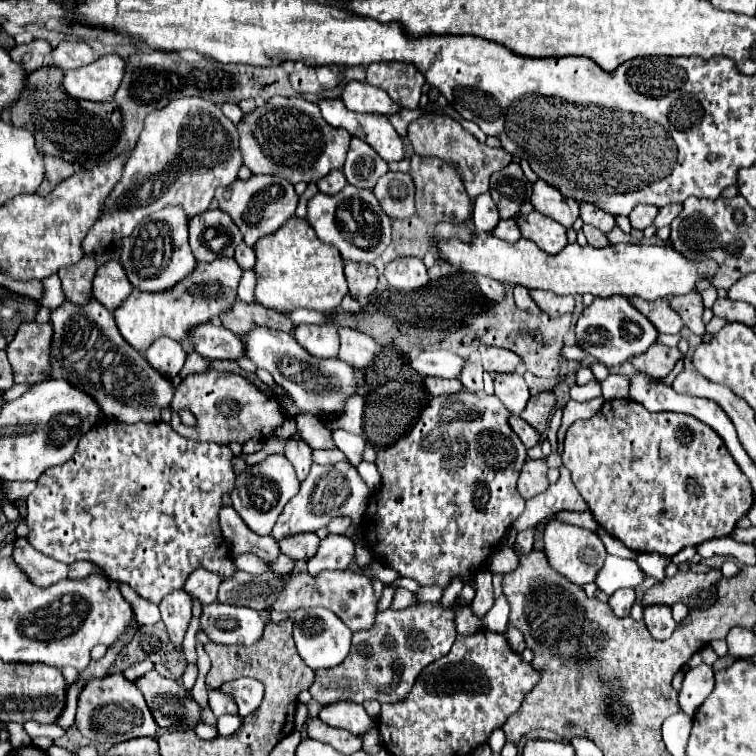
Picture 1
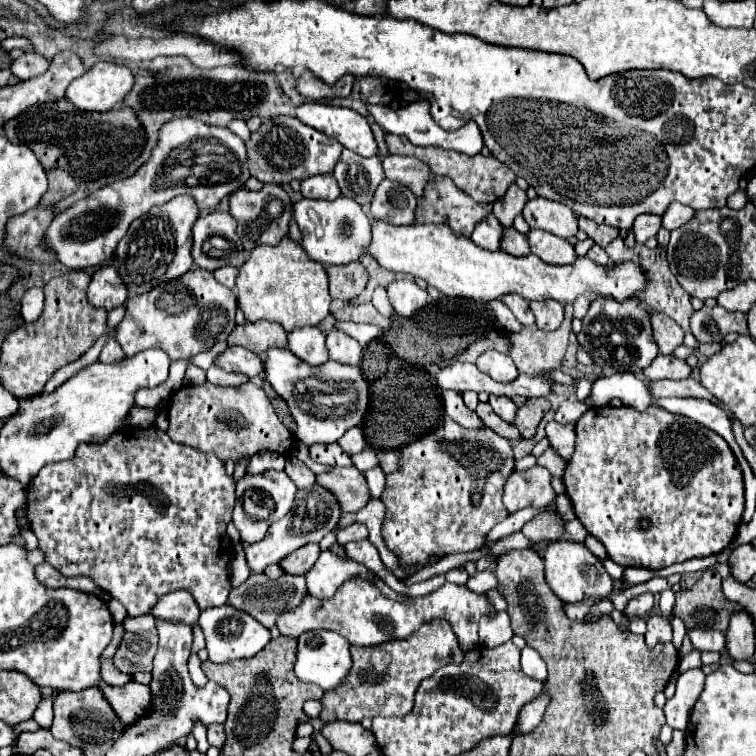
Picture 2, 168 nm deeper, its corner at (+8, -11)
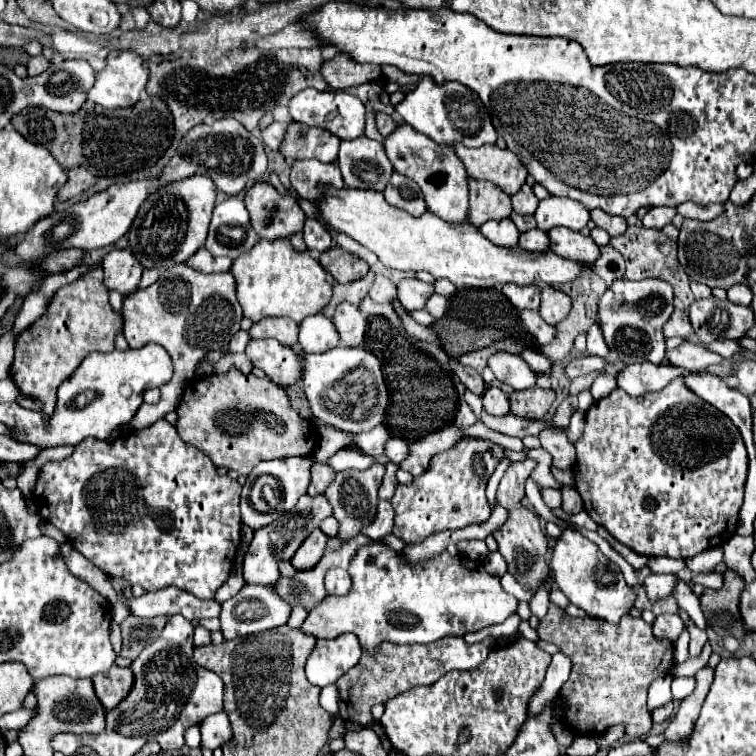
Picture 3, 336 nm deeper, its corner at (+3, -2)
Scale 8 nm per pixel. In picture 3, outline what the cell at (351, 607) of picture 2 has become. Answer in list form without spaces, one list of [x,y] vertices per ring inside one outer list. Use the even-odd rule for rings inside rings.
[[[372,541],[372,545],[362,547],[362,551],[358,551],[358,555],[354,555],[350,561],[350,577],[350,593],[346,597],[328,595],[318,607],[308,611],[308,619],[300,631],[318,639],[334,639],[342,633],[354,633],[360,639],[362,651],[376,655],[382,643],[416,645],[432,643],[444,635],[464,637],[470,631],[480,631],[488,625],[502,623],[518,611],[518,599],[506,593],[500,585],[500,579],[490,575],[480,561],[470,561],[462,555],[452,557],[448,551],[408,565],[408,561],[402,559],[402,553],[392,551],[388,545],[382,545],[382,541]]]

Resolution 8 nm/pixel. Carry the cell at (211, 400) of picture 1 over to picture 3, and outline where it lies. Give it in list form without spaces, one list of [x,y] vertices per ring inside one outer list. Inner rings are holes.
[[[230,369],[224,375],[210,375],[202,379],[192,379],[182,395],[182,403],[178,405],[178,435],[182,441],[194,445],[196,449],[202,449],[210,457],[214,465],[234,469],[238,475],[248,475],[262,459],[276,459],[276,457],[288,457],[288,455],[312,455],[318,431],[314,423],[308,419],[302,419],[298,411],[292,409],[286,389],[272,383],[268,377],[258,379],[254,373],[240,373],[238,369]]]

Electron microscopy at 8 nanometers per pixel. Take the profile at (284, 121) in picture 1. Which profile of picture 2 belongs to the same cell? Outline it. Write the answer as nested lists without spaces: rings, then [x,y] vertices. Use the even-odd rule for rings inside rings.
[[[275,116],[263,120],[261,128],[251,132],[251,138],[245,142],[249,156],[249,172],[261,184],[289,184],[291,180],[305,180],[315,174],[331,174],[343,146],[337,140],[301,124],[301,120],[293,116]]]

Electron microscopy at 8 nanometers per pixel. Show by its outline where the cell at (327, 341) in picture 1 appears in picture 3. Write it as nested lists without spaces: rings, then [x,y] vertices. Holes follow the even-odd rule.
[[[322,313],[306,317],[300,323],[300,345],[304,353],[324,353],[338,345],[338,331],[332,319]]]

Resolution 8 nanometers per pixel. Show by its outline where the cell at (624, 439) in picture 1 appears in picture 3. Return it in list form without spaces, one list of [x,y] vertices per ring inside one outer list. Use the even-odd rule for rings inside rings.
[[[684,377],[682,379],[672,379],[662,391],[658,393],[646,393],[640,397],[626,395],[622,389],[614,389],[608,397],[596,401],[588,413],[586,413],[586,429],[582,439],[576,443],[576,465],[574,465],[574,479],[576,479],[576,489],[582,495],[584,501],[584,511],[598,523],[602,525],[614,539],[630,547],[632,551],[646,555],[646,557],[656,557],[656,555],[666,555],[674,559],[686,559],[692,555],[698,555],[706,549],[720,547],[726,543],[726,539],[734,537],[736,533],[736,523],[738,523],[738,511],[744,499],[744,483],[746,483],[746,473],[748,473],[748,455],[746,447],[742,441],[742,435],[738,427],[716,407],[706,403],[704,399],[698,399],[698,395],[692,395],[692,391],[686,387]]]

